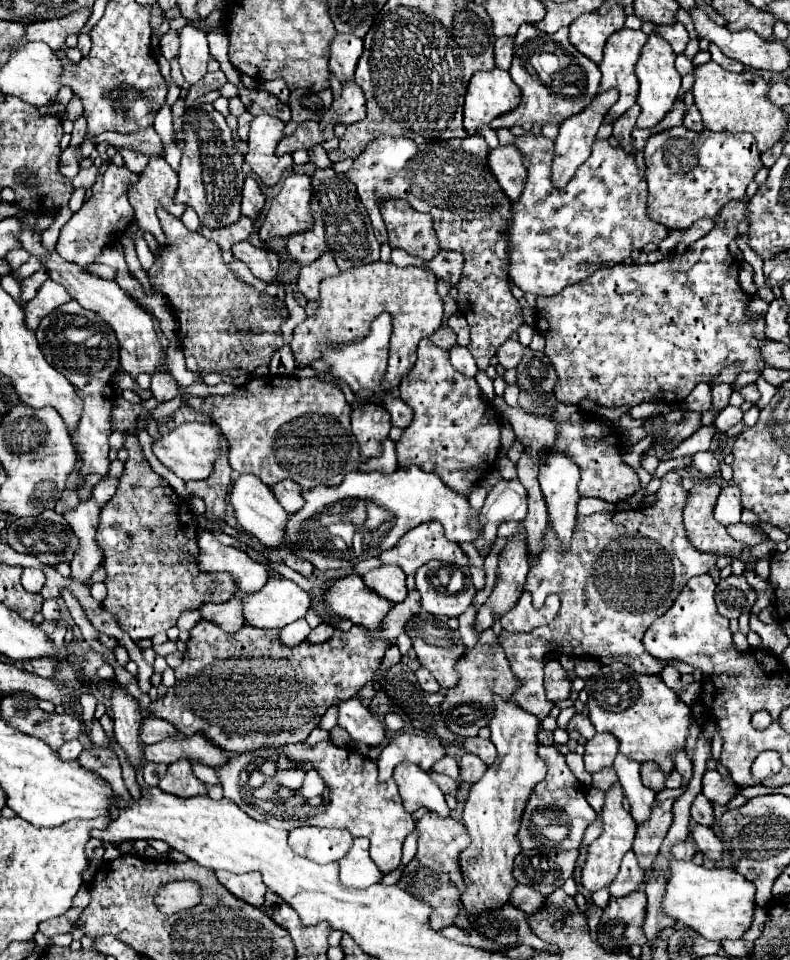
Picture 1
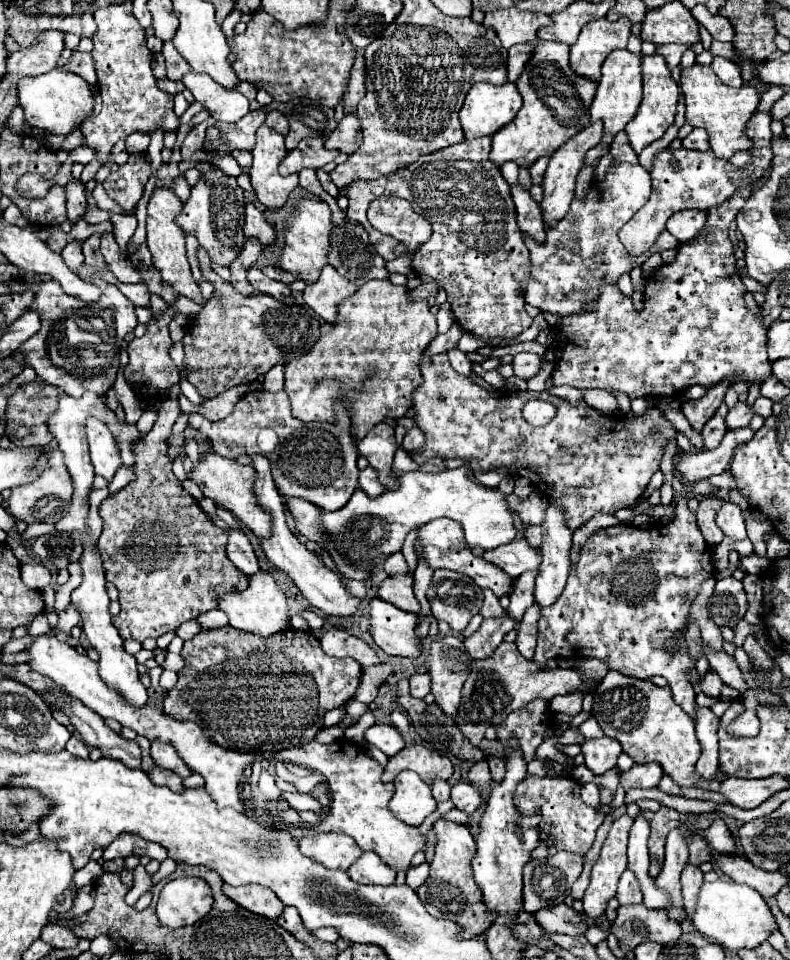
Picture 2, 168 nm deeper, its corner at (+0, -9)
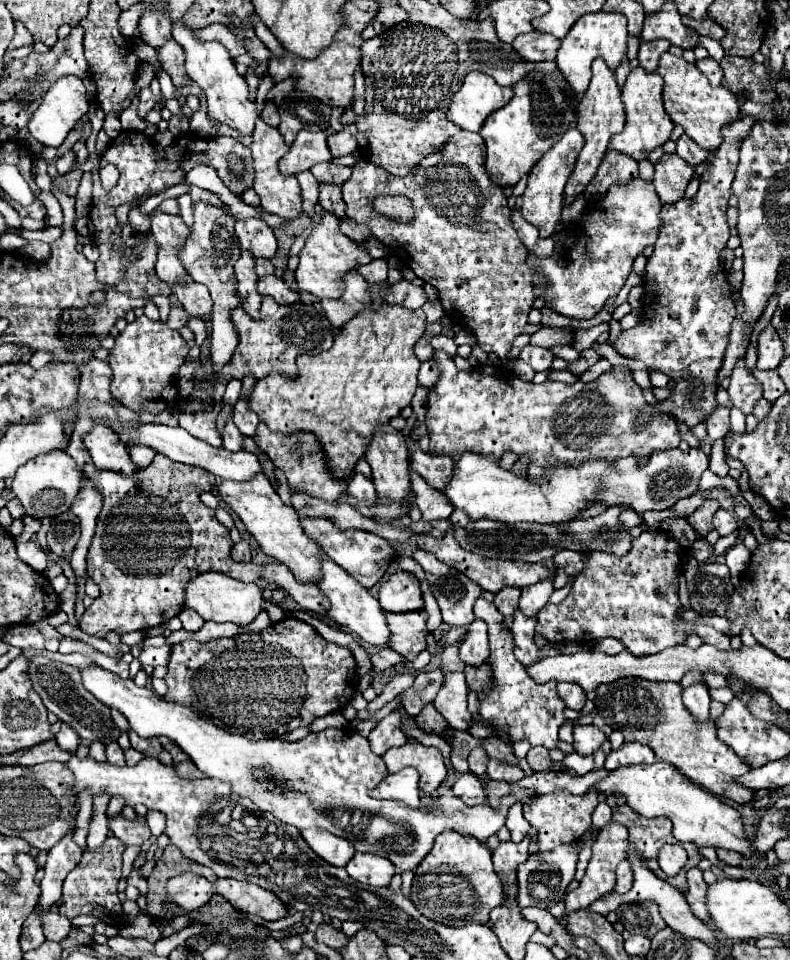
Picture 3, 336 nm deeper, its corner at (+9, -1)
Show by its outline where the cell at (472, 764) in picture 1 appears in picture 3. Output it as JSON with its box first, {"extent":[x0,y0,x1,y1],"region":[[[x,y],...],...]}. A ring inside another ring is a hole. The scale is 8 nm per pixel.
{"extent":[469,748,489,776],"region":[[[477,748],[469,754],[469,772],[473,772],[475,776],[483,776],[485,774],[485,766],[487,766],[489,758],[485,754],[485,750]]]}

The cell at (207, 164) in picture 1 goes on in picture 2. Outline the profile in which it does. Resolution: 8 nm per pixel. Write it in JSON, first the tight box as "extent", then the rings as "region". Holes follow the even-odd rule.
{"extent":[176,168,246,268],"region":[[[220,168],[200,176],[198,184],[192,188],[190,200],[184,204],[182,214],[176,218],[176,224],[184,230],[184,234],[192,234],[198,244],[208,252],[214,264],[230,268],[230,262],[238,258],[242,244],[246,242],[242,232],[244,222],[244,192],[238,186],[236,178],[226,176]]]}

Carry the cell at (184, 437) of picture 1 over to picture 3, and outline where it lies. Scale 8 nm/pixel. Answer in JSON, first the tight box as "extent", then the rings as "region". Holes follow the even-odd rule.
{"extent":[217,474,321,582],"region":[[[255,474],[247,482],[219,480],[217,492],[219,500],[223,500],[241,518],[267,556],[287,564],[299,582],[317,582],[317,574],[321,574],[321,568],[317,566],[317,554],[321,554],[321,550],[305,536],[305,532],[301,532],[297,512],[281,502],[275,488],[263,474]]]}

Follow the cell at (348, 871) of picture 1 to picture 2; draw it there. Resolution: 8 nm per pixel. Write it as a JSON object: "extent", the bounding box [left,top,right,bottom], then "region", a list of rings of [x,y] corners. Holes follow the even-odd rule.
{"extent":[348,852,396,886],"region":[[[364,852],[348,868],[348,874],[358,884],[380,884],[380,886],[394,884],[396,878],[396,872],[390,870],[390,866],[386,866],[374,852]]]}

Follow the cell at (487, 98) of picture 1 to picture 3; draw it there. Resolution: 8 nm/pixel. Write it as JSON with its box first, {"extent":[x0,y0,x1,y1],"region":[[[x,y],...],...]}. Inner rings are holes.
{"extent":[447,72,513,132],"region":[[[469,72],[461,90],[453,96],[447,118],[463,130],[479,132],[485,118],[513,98],[509,86],[499,86],[491,76]]]}

